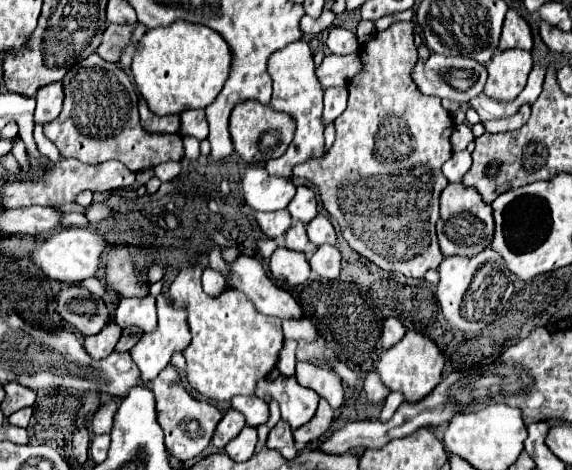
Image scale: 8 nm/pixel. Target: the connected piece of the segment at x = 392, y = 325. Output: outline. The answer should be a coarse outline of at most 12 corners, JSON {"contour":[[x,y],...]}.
{"contour":[[395,317],[385,319],[383,349],[403,339],[405,327]]}

